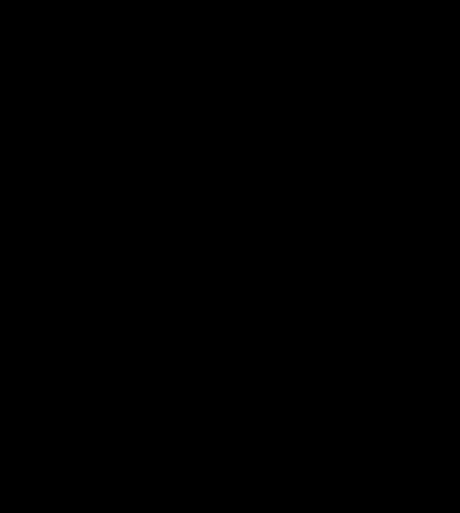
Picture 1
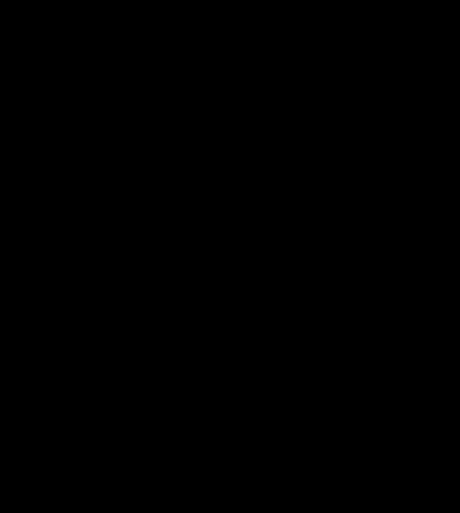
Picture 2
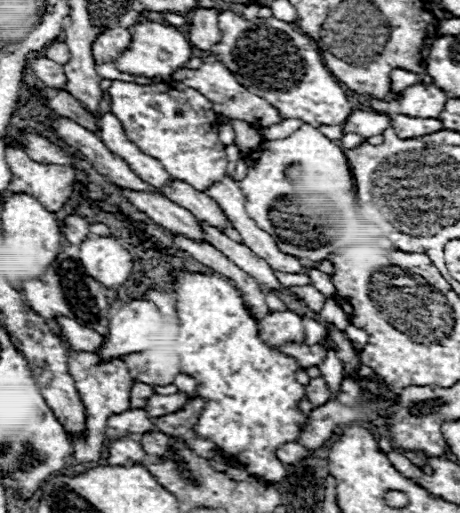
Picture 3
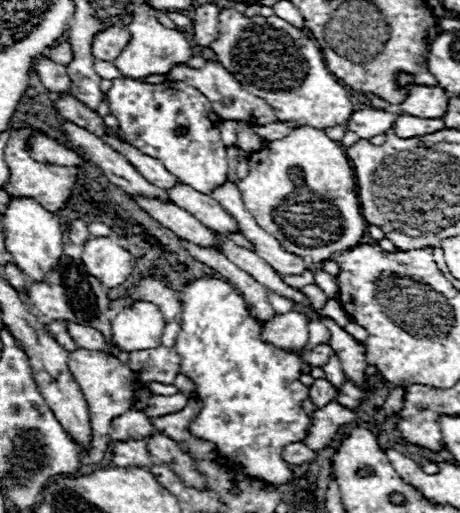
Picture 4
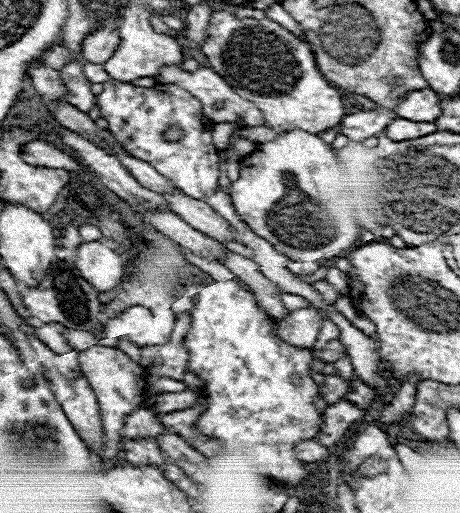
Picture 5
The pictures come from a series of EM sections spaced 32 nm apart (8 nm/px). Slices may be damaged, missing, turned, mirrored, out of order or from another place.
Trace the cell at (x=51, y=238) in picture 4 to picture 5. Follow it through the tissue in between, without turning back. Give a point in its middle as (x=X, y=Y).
(x=27, y=244)

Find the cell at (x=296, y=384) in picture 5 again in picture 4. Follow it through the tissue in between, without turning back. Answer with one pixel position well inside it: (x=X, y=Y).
(x=250, y=392)

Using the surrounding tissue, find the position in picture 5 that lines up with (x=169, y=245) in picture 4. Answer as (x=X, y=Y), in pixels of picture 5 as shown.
(x=160, y=248)

